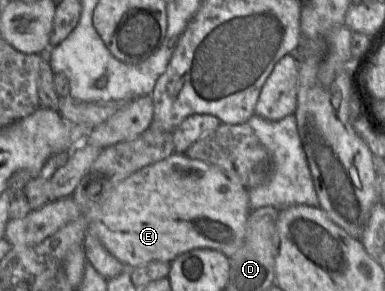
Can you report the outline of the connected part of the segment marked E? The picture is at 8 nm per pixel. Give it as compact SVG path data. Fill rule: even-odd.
M185 152L174 153L164 160L149 165L131 174L121 181L110 193L110 195L97 207L92 207L85 215L87 219L87 232L90 232L102 243L106 250L127 268L133 269L145 265L151 261L162 261L171 263L176 257L193 249L212 249L223 253L227 258L233 256L243 245L246 224L250 214L248 190L238 183L231 181L219 168L201 161L191 159Z

